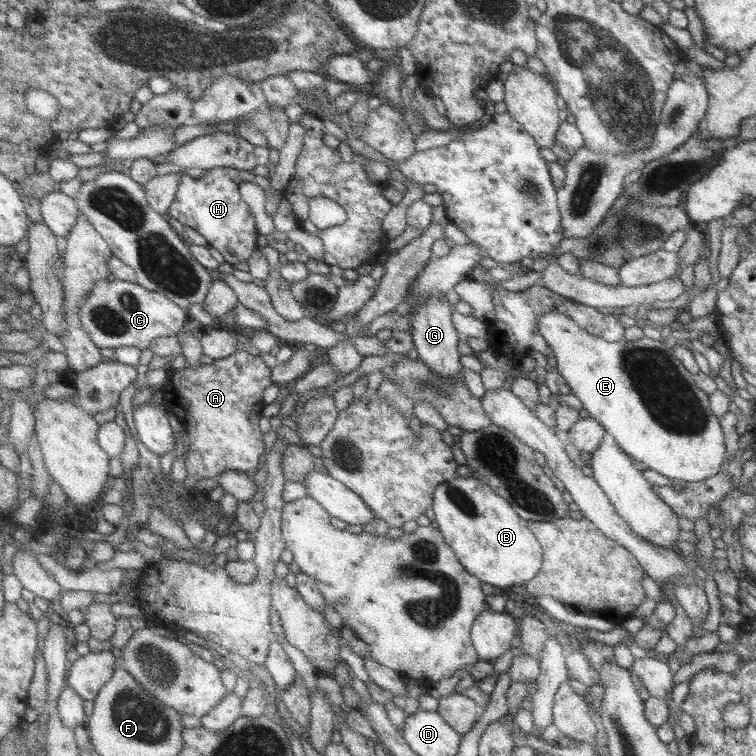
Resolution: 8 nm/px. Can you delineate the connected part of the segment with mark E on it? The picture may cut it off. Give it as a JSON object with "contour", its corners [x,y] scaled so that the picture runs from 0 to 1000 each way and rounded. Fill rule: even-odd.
{"contour":[[[720,413],[717,418],[712,419],[710,429],[713,440],[717,447],[725,454],[725,458],[731,466],[731,471],[735,475],[737,489],[743,496],[743,500],[749,503],[749,508],[754,511],[757,521],[767,528],[771,534],[772,542],[778,545],[778,550],[790,556],[799,566],[803,577],[810,579],[813,585],[833,606],[849,611],[858,622],[866,622],[870,627],[880,630],[888,635],[906,636],[907,639],[921,639],[935,635],[944,630],[944,627],[952,623],[955,619],[955,611],[960,603],[959,577],[955,571],[955,565],[951,561],[951,553],[942,548],[939,540],[938,524],[929,519],[927,513],[919,507],[918,496],[902,484],[899,476],[893,472],[889,464],[889,452],[869,451],[852,444],[841,451],[827,451],[827,448],[807,452],[804,450],[796,450],[790,444],[783,444],[779,439],[775,439],[772,434],[767,434],[753,418],[741,413]]]}

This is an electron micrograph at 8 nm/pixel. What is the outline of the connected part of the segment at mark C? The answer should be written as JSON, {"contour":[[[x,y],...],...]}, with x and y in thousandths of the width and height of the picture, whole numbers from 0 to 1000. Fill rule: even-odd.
{"contour":[[[140,369],[132,370],[128,380],[119,385],[118,394],[107,402],[106,410],[108,434],[123,446],[123,451],[135,460],[149,462],[175,458],[193,463],[193,460],[200,460],[204,451],[220,444],[230,444],[243,437],[243,431],[250,427],[253,421],[249,409],[241,407],[241,403],[225,397],[218,388],[204,386],[185,376],[156,369],[149,373]]]}

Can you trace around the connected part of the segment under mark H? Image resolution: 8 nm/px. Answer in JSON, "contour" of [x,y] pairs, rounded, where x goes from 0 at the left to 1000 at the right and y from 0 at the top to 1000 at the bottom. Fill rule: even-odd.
{"contour":[[[283,222],[261,237],[242,235],[234,257],[234,266],[222,280],[225,287],[235,290],[246,299],[253,299],[271,312],[278,324],[287,328],[299,341],[300,353],[315,347],[328,348],[343,327],[344,307],[339,302],[339,288],[317,257],[320,241],[335,241],[348,247],[354,262],[352,280],[357,287],[368,283],[370,267],[376,265],[376,251],[360,250],[354,234],[313,222]]]}

